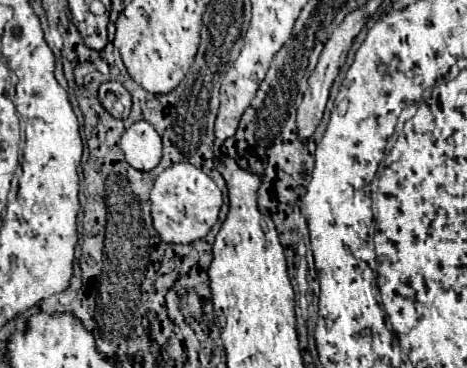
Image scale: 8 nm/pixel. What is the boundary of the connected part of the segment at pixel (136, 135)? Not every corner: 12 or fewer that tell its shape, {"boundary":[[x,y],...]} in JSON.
{"boundary":[[147,121],[121,137],[131,167],[151,171],[161,159],[161,137]]}

